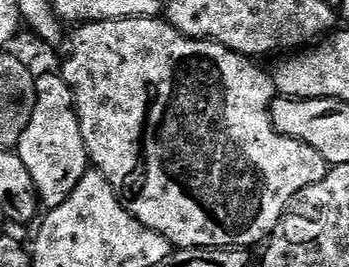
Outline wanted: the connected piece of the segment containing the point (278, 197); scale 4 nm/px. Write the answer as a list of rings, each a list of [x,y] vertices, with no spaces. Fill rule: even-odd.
[[[135,17],[132,19],[97,19],[94,23],[84,23],[73,28],[74,36],[69,36],[68,47],[70,43],[70,56],[62,63],[60,74],[62,80],[72,89],[74,94],[74,107],[78,110],[78,120],[80,121],[80,133],[84,137],[84,145],[86,152],[90,155],[90,161],[93,170],[100,172],[109,183],[114,186],[114,190],[118,192],[119,199],[126,204],[127,211],[134,215],[140,222],[148,229],[152,229],[156,233],[160,233],[170,242],[175,248],[185,249],[187,247],[228,247],[231,249],[250,249],[253,248],[253,243],[261,244],[263,241],[269,240],[270,234],[273,233],[278,227],[278,223],[286,214],[290,202],[296,198],[304,189],[308,189],[308,185],[316,185],[316,181],[320,181],[325,177],[328,170],[326,158],[321,155],[316,149],[312,149],[312,145],[296,141],[287,135],[281,135],[276,128],[270,116],[270,106],[275,101],[276,92],[274,89],[274,80],[269,74],[266,75],[257,67],[253,58],[236,53],[232,49],[228,49],[224,45],[214,42],[212,39],[193,39],[184,33],[180,33],[170,23],[167,23],[165,18],[162,17]]]

